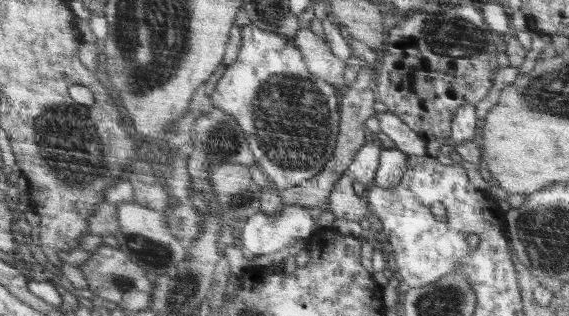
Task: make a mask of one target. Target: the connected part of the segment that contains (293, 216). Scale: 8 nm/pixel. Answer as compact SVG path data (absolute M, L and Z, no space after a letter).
M287 204L276 215L256 213L243 222L242 244L245 258L252 260L261 255L270 255L281 249L289 248L302 237L309 238L317 228L316 219L309 214L309 209L295 204Z

